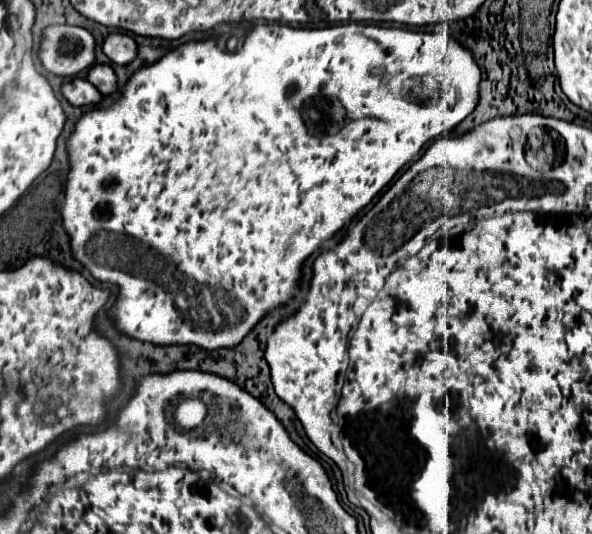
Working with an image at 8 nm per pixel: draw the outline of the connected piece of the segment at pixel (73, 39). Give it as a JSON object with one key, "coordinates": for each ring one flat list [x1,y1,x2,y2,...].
{"coordinates":[[52,25,44,31,40,59,46,71,74,77,88,71,96,61,96,41,90,31,72,25]]}

